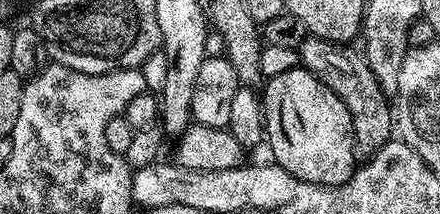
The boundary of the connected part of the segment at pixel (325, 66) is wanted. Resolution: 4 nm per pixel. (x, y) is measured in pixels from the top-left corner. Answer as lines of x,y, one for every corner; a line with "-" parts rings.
309,35
299,48
301,53
301,66
312,73
320,83
327,85
343,105
351,113
353,122
353,141
358,148
366,153
383,149
395,135
395,111
391,106
390,96
379,85
375,73
369,64
360,58
352,59
348,50
342,49
338,44

